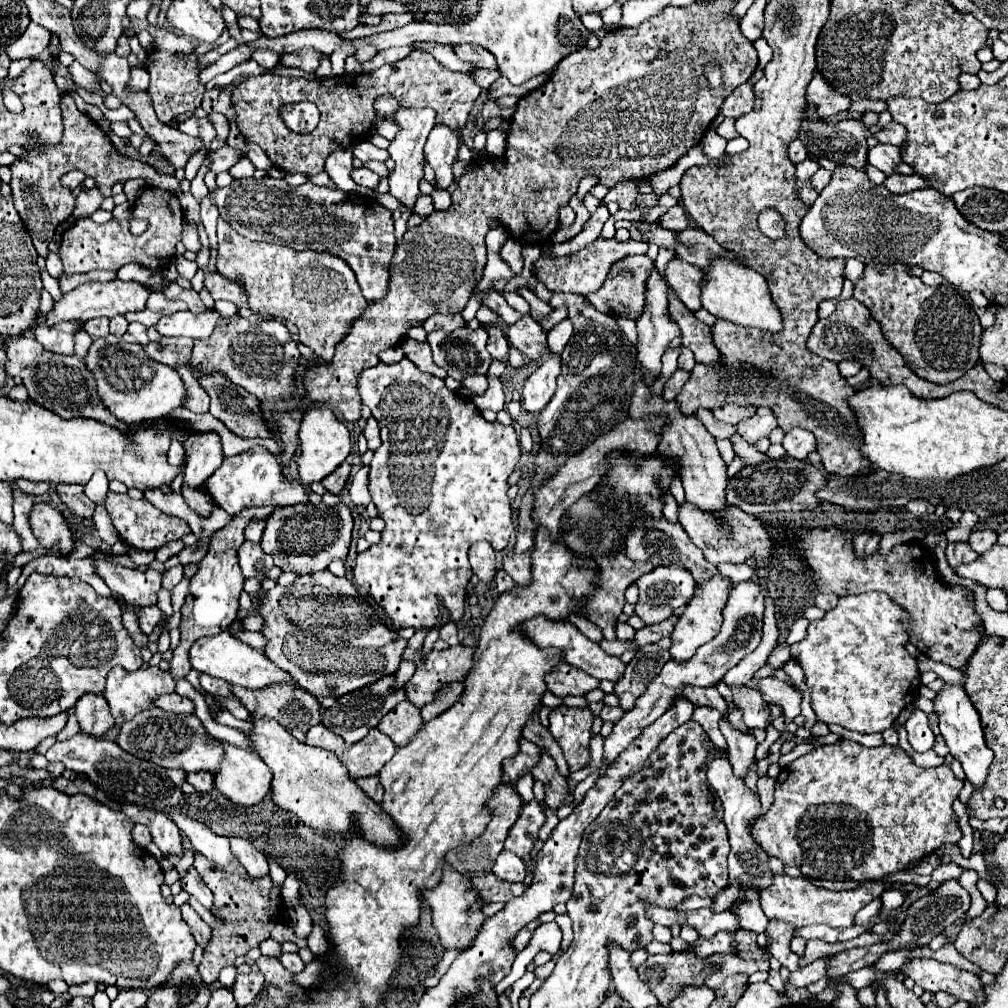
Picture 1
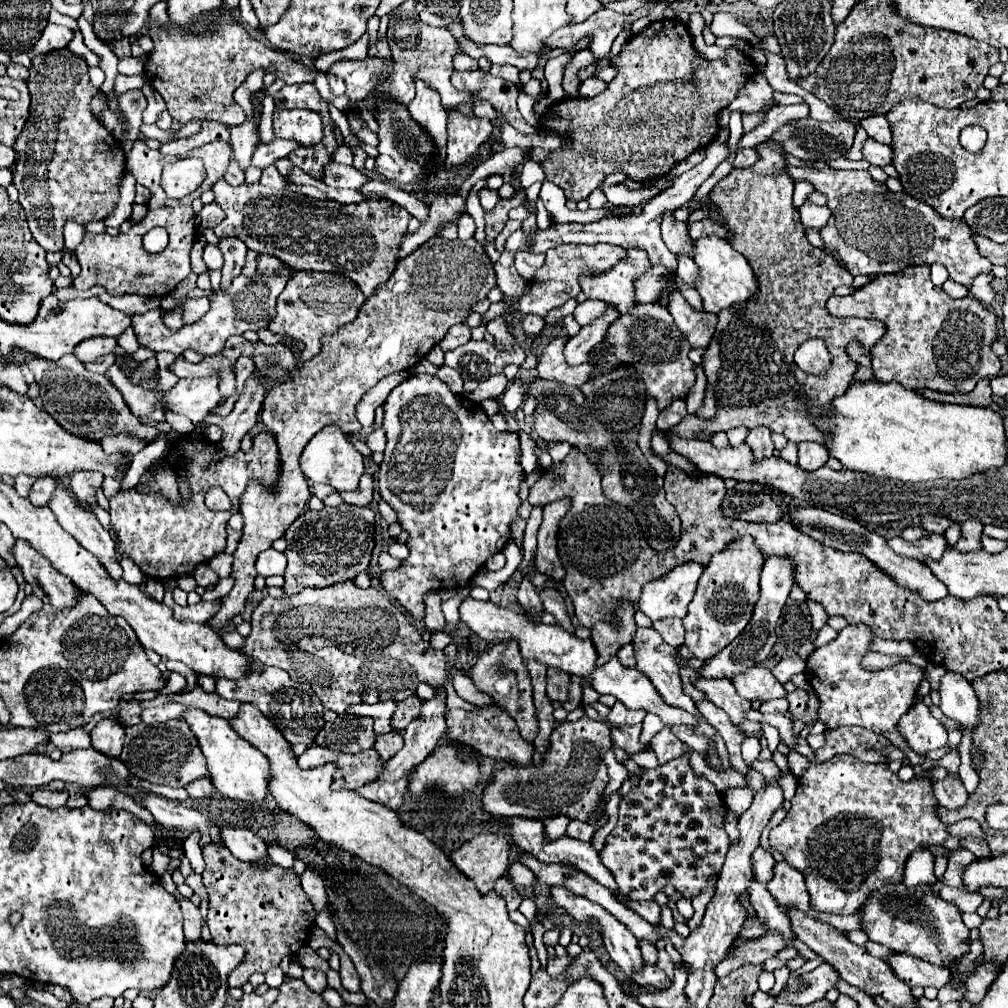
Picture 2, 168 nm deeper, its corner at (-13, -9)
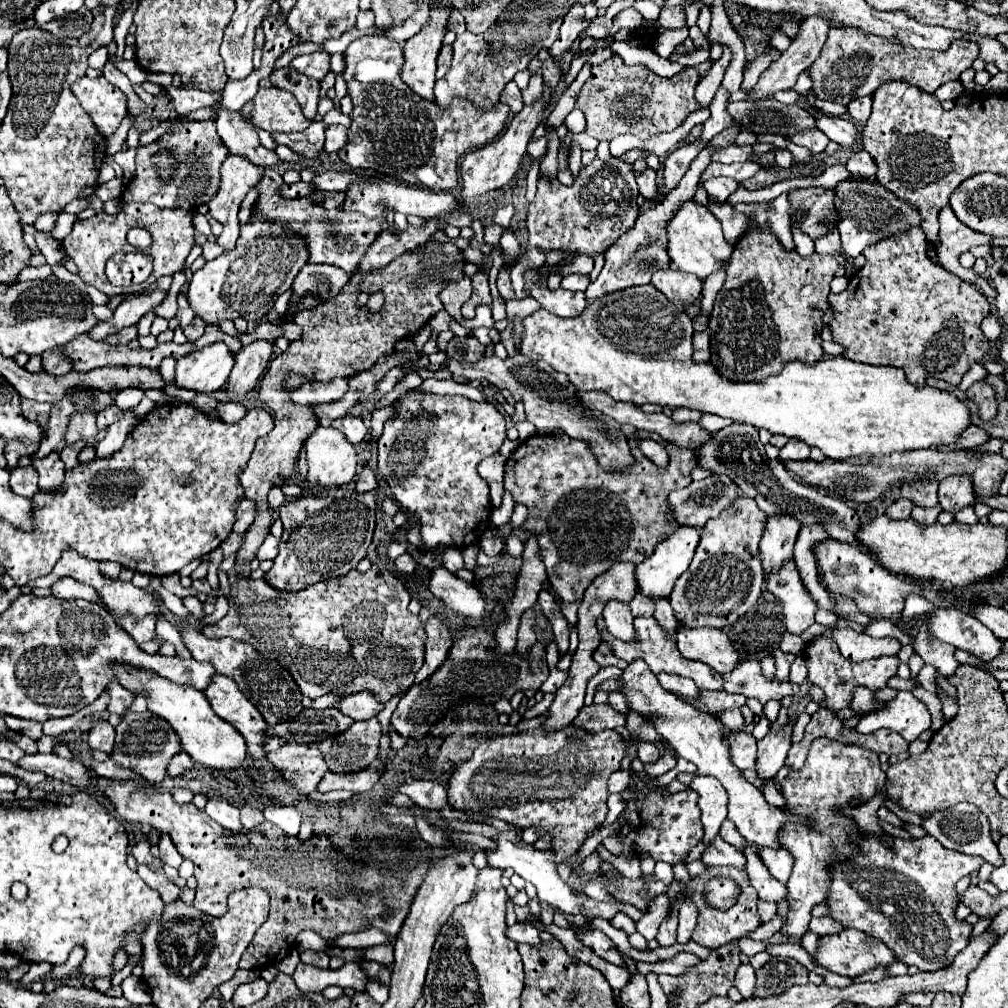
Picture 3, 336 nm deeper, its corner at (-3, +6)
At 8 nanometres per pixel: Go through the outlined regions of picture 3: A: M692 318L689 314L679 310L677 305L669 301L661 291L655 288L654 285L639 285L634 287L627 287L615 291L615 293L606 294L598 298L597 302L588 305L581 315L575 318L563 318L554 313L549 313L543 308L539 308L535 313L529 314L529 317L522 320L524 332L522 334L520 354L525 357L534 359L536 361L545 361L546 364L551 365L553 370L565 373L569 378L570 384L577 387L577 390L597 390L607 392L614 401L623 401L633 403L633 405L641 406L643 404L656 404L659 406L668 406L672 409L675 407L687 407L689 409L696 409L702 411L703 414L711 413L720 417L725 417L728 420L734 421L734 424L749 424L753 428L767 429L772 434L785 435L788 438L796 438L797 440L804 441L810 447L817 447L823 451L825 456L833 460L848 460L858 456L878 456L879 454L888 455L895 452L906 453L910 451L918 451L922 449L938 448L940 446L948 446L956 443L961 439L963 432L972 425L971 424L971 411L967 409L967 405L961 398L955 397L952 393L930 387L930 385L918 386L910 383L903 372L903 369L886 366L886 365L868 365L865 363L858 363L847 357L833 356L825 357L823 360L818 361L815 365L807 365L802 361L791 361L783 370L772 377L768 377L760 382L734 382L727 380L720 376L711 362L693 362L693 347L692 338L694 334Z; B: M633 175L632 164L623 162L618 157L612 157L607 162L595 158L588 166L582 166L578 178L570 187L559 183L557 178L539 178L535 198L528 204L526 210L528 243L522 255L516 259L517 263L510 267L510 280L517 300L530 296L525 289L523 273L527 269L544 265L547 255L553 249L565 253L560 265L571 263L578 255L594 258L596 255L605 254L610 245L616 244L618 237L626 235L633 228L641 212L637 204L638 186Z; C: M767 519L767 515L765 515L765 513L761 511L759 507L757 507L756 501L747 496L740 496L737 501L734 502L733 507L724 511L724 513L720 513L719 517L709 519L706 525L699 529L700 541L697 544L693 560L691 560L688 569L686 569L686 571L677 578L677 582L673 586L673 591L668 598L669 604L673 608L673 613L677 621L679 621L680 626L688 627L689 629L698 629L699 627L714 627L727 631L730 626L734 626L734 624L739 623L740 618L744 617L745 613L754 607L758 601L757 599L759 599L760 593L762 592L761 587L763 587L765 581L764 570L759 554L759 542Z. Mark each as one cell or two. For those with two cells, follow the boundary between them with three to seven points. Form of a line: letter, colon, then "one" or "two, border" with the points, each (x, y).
A: one
B: one
C: one

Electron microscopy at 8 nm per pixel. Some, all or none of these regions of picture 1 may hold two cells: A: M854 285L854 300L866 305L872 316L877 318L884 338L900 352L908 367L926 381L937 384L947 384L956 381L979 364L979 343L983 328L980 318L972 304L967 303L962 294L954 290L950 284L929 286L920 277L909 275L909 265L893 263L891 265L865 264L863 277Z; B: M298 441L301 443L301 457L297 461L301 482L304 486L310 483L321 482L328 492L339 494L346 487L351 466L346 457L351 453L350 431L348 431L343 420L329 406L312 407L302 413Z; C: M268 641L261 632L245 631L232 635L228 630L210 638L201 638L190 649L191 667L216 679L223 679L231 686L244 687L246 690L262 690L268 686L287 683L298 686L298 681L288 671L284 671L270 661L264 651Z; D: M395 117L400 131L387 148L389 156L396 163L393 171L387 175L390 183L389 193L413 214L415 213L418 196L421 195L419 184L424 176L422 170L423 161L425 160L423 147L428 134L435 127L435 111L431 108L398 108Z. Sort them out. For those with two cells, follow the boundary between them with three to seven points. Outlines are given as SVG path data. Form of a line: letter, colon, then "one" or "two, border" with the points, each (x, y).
A: one
B: two, border (345, 460), (333, 470), (321, 482)
C: two, border (235, 635), (243, 642), (263, 652)
D: one

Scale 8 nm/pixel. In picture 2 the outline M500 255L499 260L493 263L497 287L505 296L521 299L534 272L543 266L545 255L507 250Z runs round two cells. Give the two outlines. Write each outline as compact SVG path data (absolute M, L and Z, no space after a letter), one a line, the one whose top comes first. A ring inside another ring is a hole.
M505 250L500 254L499 260L493 263L496 284L499 290L509 298L521 299L528 289L528 284L521 278L514 265L516 252Z
M518 251L514 256L514 265L517 273L525 280L527 284L531 283L534 272L543 266L545 255Z

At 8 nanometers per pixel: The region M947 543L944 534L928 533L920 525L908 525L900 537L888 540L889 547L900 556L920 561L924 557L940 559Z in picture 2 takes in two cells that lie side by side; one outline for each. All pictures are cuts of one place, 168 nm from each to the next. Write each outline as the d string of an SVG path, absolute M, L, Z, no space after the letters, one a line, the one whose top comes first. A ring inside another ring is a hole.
M908 525L908 527L900 533L900 538L903 538L903 540L906 541L914 541L919 540L919 538L925 537L927 535L928 532L924 530L922 526Z
M928 533L919 540L906 541L903 538L895 537L888 540L889 547L900 556L922 561L924 557L940 559L945 551L948 542L944 534Z

